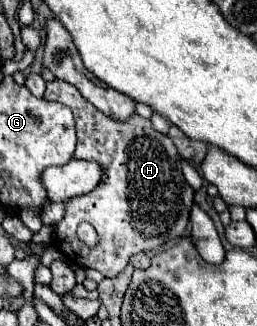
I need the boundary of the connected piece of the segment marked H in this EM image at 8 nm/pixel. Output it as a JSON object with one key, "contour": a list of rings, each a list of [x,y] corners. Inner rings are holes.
{"contour":[[[66,81],[48,83],[44,99],[60,101],[72,109],[78,135],[74,157],[90,159],[104,167],[100,185],[82,197],[66,201],[66,215],[56,225],[54,243],[72,263],[96,269],[106,277],[116,277],[132,255],[152,251],[184,233],[194,203],[194,191],[182,175],[180,155],[168,135],[158,133],[150,119],[138,115],[132,115],[132,119],[124,123],[106,117]],[[80,221],[88,221],[96,229],[98,243],[94,247],[78,239],[76,227]]]}

